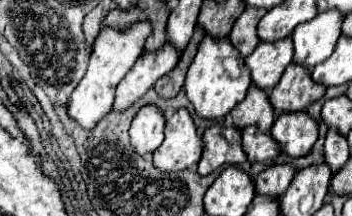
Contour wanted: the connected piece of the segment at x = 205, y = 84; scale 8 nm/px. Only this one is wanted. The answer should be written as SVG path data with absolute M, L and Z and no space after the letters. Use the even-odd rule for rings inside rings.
M205 35L203 41L199 43L199 51L189 65L185 79L185 91L197 115L211 121L225 117L241 99L245 99L249 85L251 85L249 69L243 63L243 57L237 53L237 49L231 45L229 37L215 39L211 35Z

